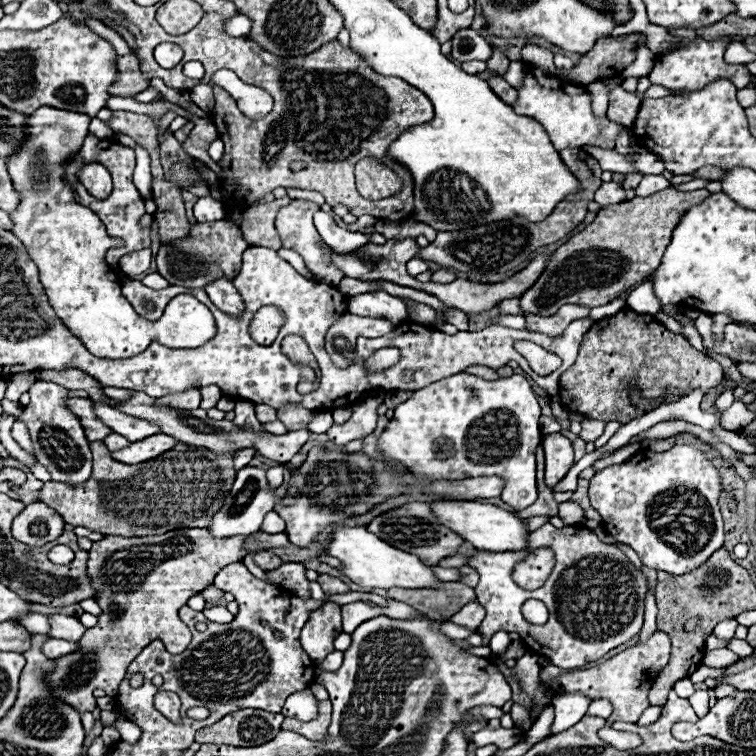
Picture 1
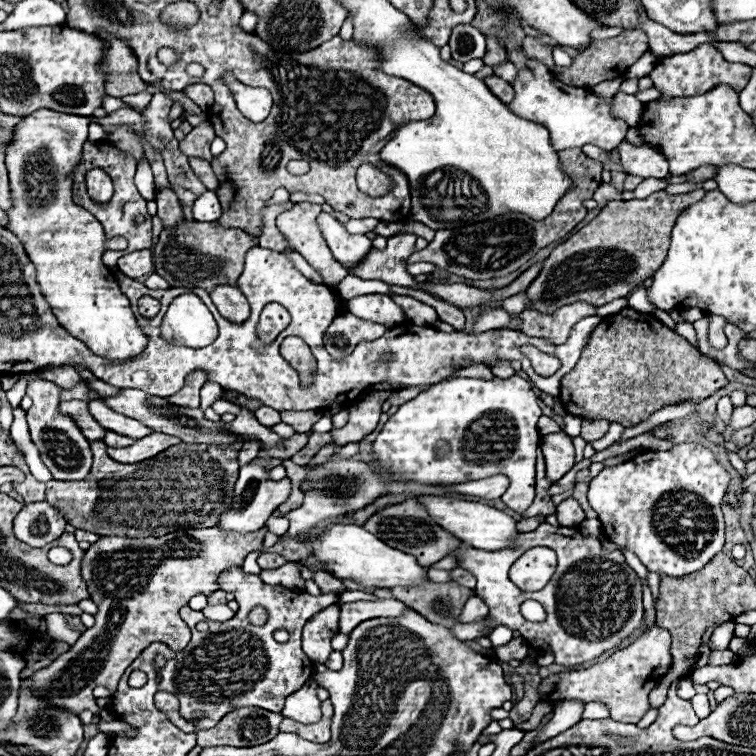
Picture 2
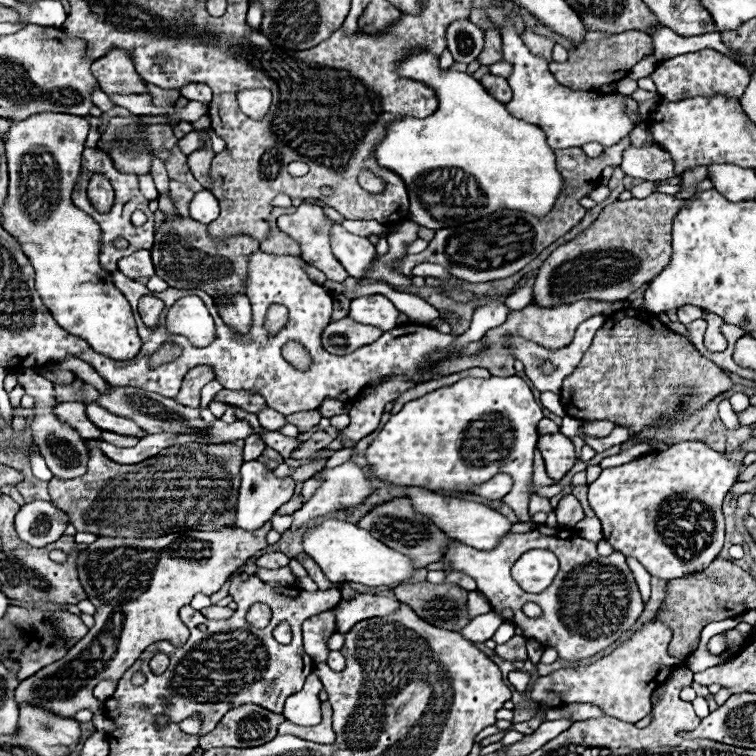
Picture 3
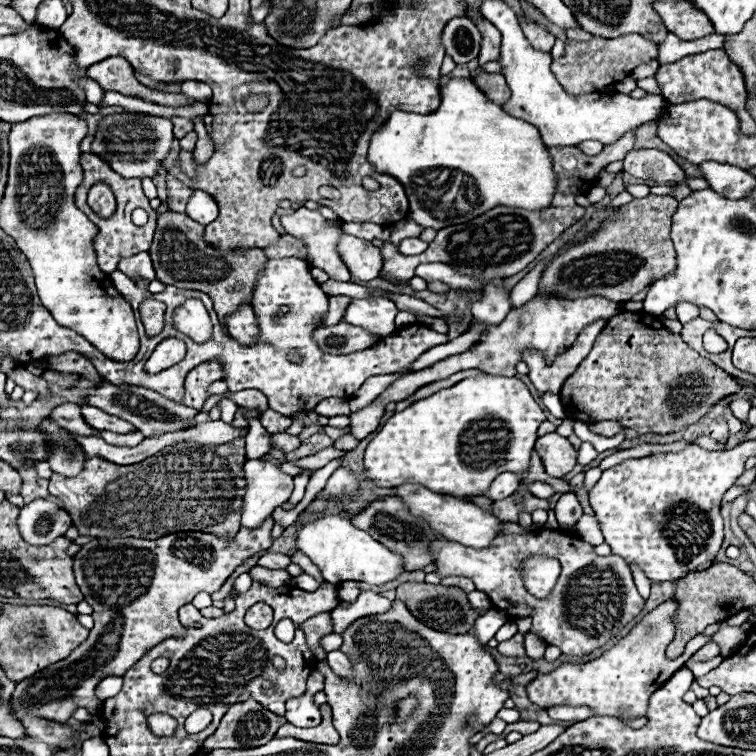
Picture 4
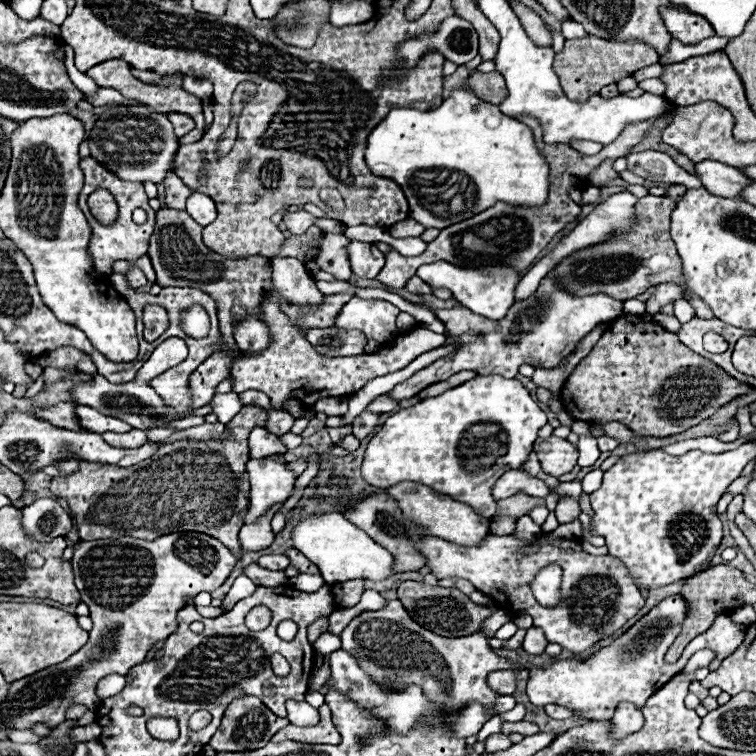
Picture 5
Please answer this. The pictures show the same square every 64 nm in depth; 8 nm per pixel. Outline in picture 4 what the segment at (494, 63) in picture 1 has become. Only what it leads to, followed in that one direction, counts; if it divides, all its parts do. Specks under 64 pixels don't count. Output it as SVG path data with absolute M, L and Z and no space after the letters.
M484 18L476 20L476 26L480 28L482 32L482 50L480 50L480 56L478 56L478 62L480 66L492 62L492 60L498 60L500 58L500 32Z

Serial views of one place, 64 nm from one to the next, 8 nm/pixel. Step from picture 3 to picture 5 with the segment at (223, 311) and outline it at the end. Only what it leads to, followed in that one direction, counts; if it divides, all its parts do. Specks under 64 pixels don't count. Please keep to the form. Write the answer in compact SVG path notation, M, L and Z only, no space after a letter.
M246 316L234 324L234 340L242 352L260 352L270 344L266 326L252 316Z

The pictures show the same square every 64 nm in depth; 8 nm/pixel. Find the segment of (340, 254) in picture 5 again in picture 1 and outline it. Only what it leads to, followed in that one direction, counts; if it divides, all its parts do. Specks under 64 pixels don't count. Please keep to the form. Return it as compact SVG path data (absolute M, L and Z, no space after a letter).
M292 200L288 206L282 206L278 210L278 214L276 214L276 230L278 230L280 238L282 238L282 248L290 248L290 250L298 252L304 258L308 270L318 280L324 280L326 284L336 286L344 278L344 274L336 266L330 266L328 252L324 252L324 248L320 246L320 234L316 232L314 224L312 224L312 216L318 210L320 210L320 206L314 204L314 202L308 202L308 200Z

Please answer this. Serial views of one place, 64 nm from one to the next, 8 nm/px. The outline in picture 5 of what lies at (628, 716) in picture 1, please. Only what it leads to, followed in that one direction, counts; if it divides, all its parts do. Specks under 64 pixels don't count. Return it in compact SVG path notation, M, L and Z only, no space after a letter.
M670 596L662 600L656 608L652 608L646 616L642 616L628 632L624 632L620 638L616 638L610 646L596 652L592 658L584 662L576 660L560 660L546 668L532 668L532 678L528 682L528 698L534 706L546 706L546 704L558 704L564 708L574 710L580 718L586 720L610 720L614 716L614 710L620 702L632 702L638 710L646 704L646 700L662 688L672 676L682 672L686 662L696 650L712 648L716 652L714 662L710 664L710 670L716 670L720 662L730 656L746 636L746 626L734 624L730 616L718 616L716 622L710 626L710 632L704 632L696 636L678 662L668 664L664 662L664 654L674 642L674 638L680 634L682 620L686 616L686 602L684 598Z

